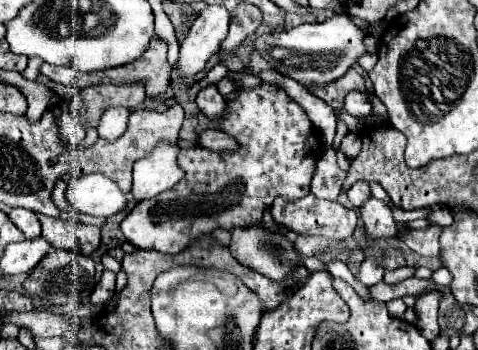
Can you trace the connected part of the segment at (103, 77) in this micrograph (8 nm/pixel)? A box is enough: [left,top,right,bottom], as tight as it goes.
[98,38,170,96]

